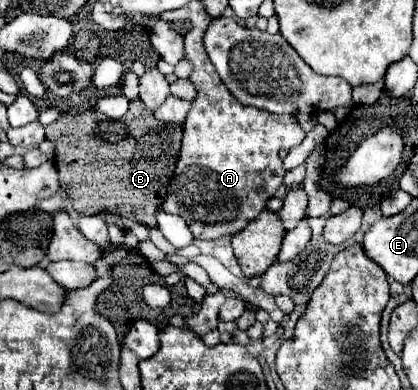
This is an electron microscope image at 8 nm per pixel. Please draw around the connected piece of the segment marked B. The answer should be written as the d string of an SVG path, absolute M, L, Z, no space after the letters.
M136 98L120 120L104 118L104 114L96 110L76 116L62 114L56 122L46 126L46 138L56 146L54 164L60 182L70 186L70 202L80 216L110 210L138 224L156 228L154 214L164 202L180 152L180 126L174 128L158 122L148 114L140 98Z

